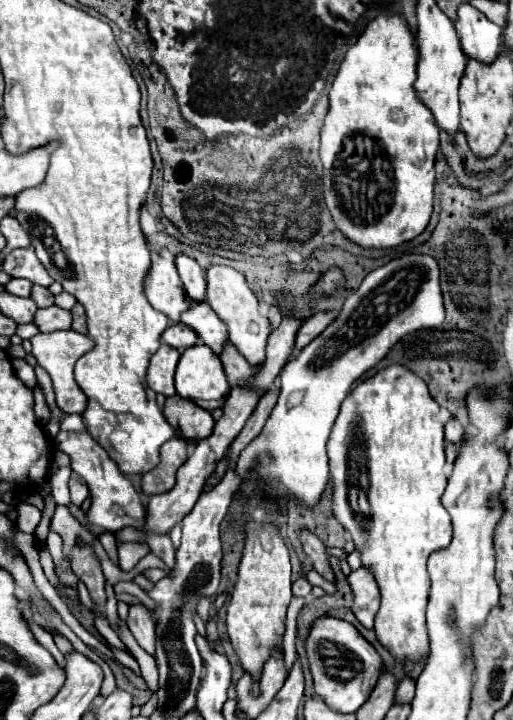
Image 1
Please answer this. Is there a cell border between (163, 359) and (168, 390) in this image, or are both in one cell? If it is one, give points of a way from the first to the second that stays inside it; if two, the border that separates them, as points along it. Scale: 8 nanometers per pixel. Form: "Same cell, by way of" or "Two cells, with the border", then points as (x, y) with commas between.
Same cell, by way of (168, 375)

